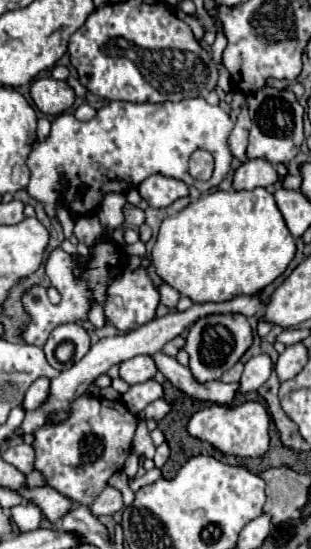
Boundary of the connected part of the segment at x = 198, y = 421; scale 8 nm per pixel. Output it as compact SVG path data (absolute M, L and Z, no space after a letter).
M244 402L240 406L206 406L198 410L188 424L188 432L194 438L206 440L214 444L224 454L234 454L234 456L262 456L268 448L268 412L266 406L260 402Z

